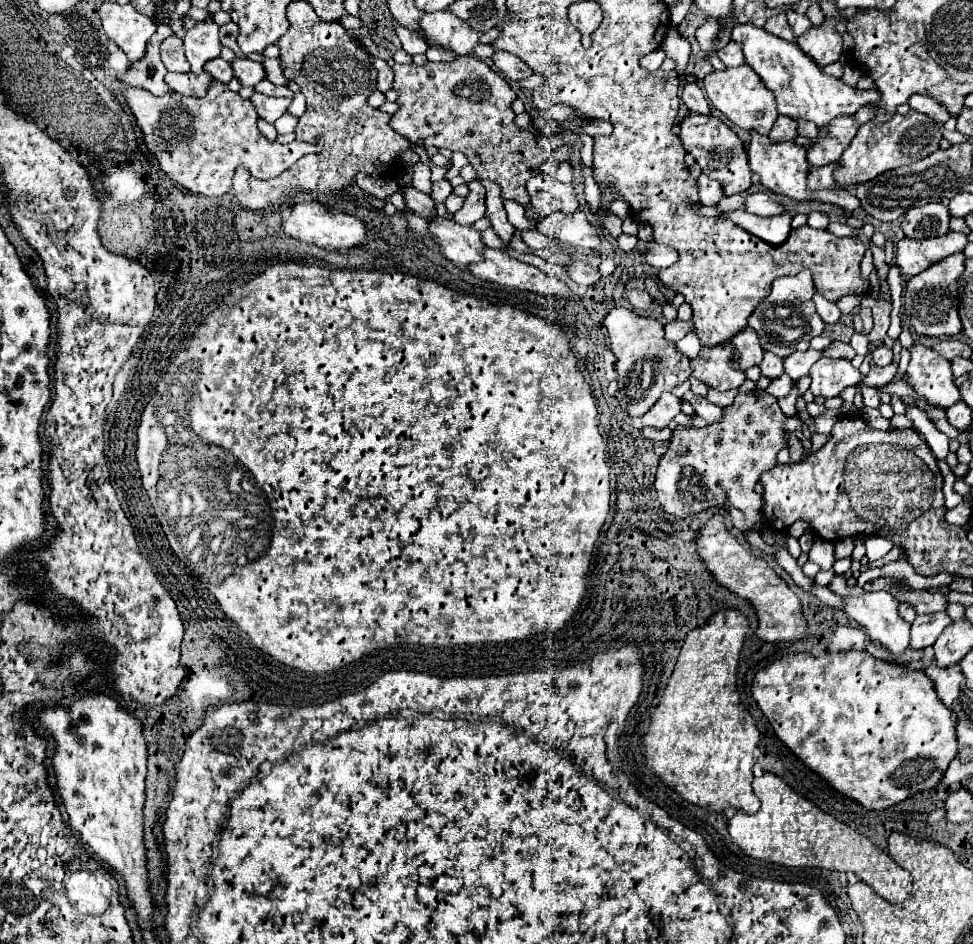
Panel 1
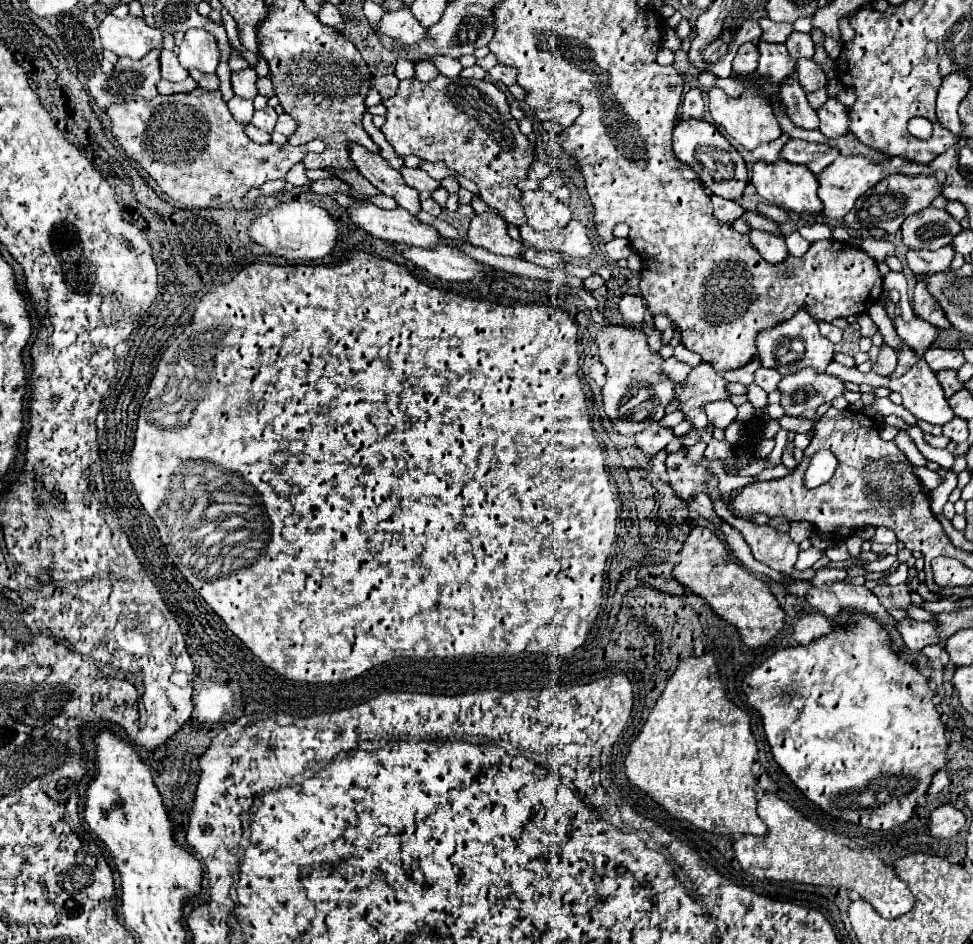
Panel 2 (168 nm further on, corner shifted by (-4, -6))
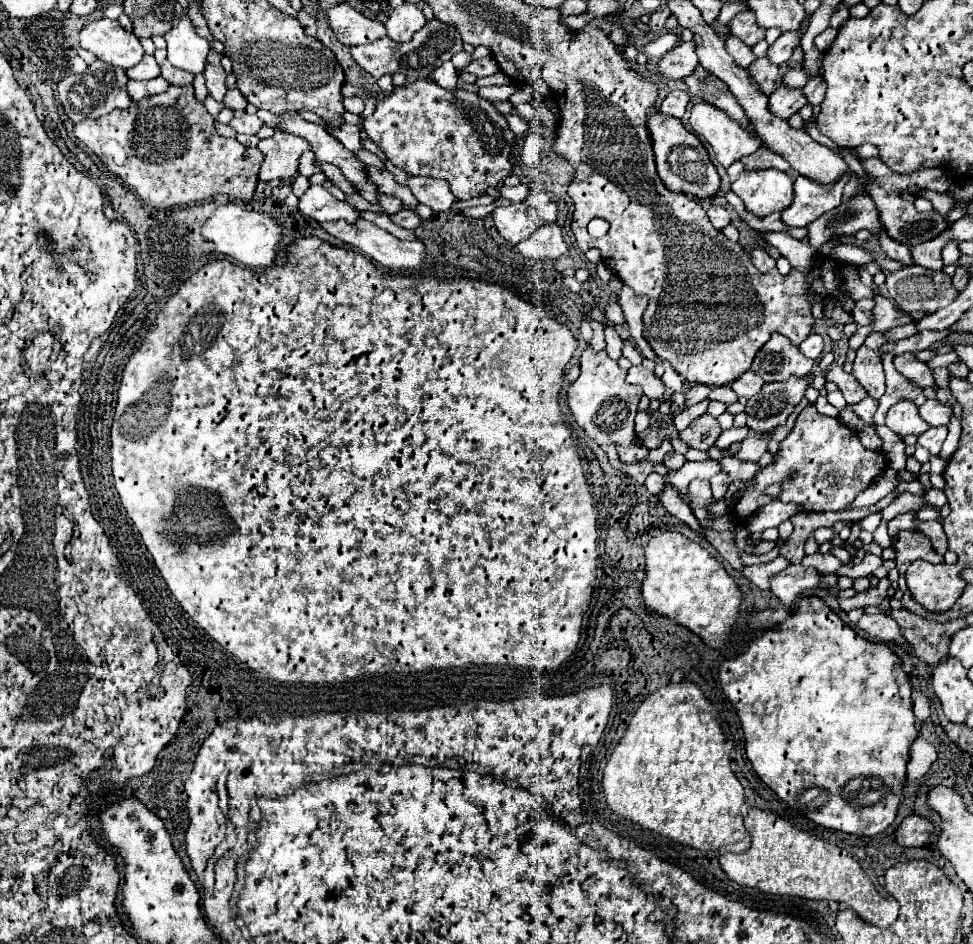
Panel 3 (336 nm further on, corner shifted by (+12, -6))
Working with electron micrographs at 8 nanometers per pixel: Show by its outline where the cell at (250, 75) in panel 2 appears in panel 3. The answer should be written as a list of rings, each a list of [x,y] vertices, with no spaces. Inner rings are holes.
[[[206,65],[204,77],[206,77],[206,87],[208,87],[210,97],[214,97],[216,101],[222,101],[226,95],[226,87],[224,87],[226,73],[224,73],[222,65]]]

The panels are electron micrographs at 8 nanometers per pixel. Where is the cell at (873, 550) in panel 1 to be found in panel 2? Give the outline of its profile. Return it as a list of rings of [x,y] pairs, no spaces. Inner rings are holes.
[[[878,527],[871,542],[880,543],[880,545],[894,545],[897,542],[897,538],[888,527]]]

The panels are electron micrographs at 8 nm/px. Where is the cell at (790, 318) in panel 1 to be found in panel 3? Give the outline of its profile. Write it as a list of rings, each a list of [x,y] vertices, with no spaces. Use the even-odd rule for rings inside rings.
[[[774,333],[772,339],[754,357],[752,371],[758,373],[766,383],[784,381],[790,375],[806,377],[814,367],[814,361],[804,357],[788,337]]]

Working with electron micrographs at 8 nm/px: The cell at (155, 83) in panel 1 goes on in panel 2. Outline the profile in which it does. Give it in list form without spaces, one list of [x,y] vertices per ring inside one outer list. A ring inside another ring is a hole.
[[[156,49],[152,53],[148,53],[144,59],[140,61],[132,61],[128,57],[120,57],[114,71],[104,75],[94,75],[90,81],[88,81],[88,93],[92,95],[94,103],[100,107],[100,109],[108,109],[112,103],[124,103],[132,97],[144,97],[144,99],[154,99],[158,95],[156,91],[156,83],[160,81],[160,51],[162,49]]]

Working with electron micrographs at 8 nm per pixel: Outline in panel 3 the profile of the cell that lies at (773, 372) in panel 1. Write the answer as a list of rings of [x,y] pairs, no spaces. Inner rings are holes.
[[[748,371],[736,383],[732,383],[732,389],[736,391],[738,397],[750,399],[750,397],[754,397],[762,389],[762,385],[764,385],[764,381],[760,379],[760,375],[756,375],[754,371]]]

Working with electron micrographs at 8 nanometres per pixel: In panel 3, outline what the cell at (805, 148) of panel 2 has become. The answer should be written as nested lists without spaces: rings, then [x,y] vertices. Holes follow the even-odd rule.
[[[760,147],[756,153],[740,159],[744,163],[744,171],[758,171],[758,169],[778,169],[784,173],[792,173],[786,159],[782,159],[778,153],[774,153],[768,147]]]

